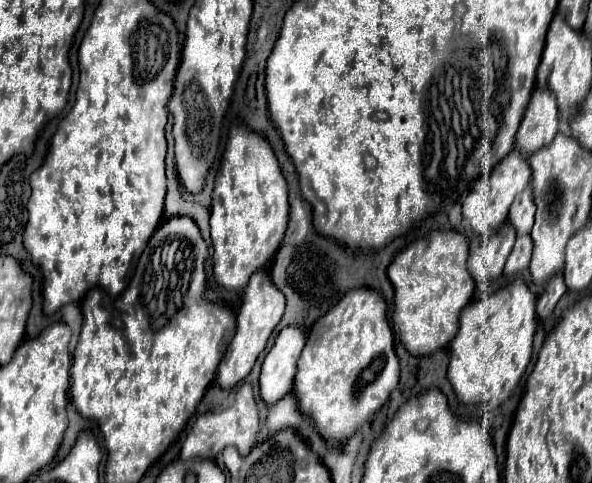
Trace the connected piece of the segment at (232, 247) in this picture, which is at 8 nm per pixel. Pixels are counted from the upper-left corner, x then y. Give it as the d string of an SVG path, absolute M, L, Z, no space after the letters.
M232 126L224 160L214 182L212 208L210 208L210 230L212 230L212 246L214 246L212 272L216 284L230 292L232 290L242 292L250 276L258 270L264 270L270 264L276 250L280 248L286 226L288 226L288 184L280 172L272 146L260 134L248 132L242 126Z

